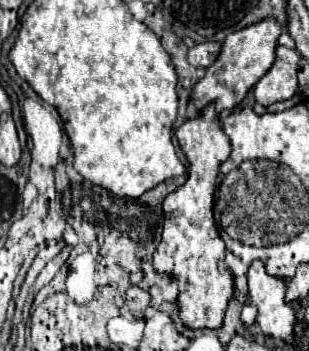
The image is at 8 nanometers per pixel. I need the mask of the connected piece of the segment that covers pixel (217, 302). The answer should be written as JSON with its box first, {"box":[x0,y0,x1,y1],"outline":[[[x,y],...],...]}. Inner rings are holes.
{"box":[154,105,234,329],"outline":[[[206,105],[192,121],[176,129],[178,143],[190,161],[188,181],[164,199],[164,231],[154,251],[154,269],[178,279],[180,317],[192,329],[216,329],[222,325],[228,301],[234,293],[234,277],[224,261],[226,249],[214,221],[214,189],[220,165],[230,157],[232,145],[222,131],[222,121],[214,105]]]}

